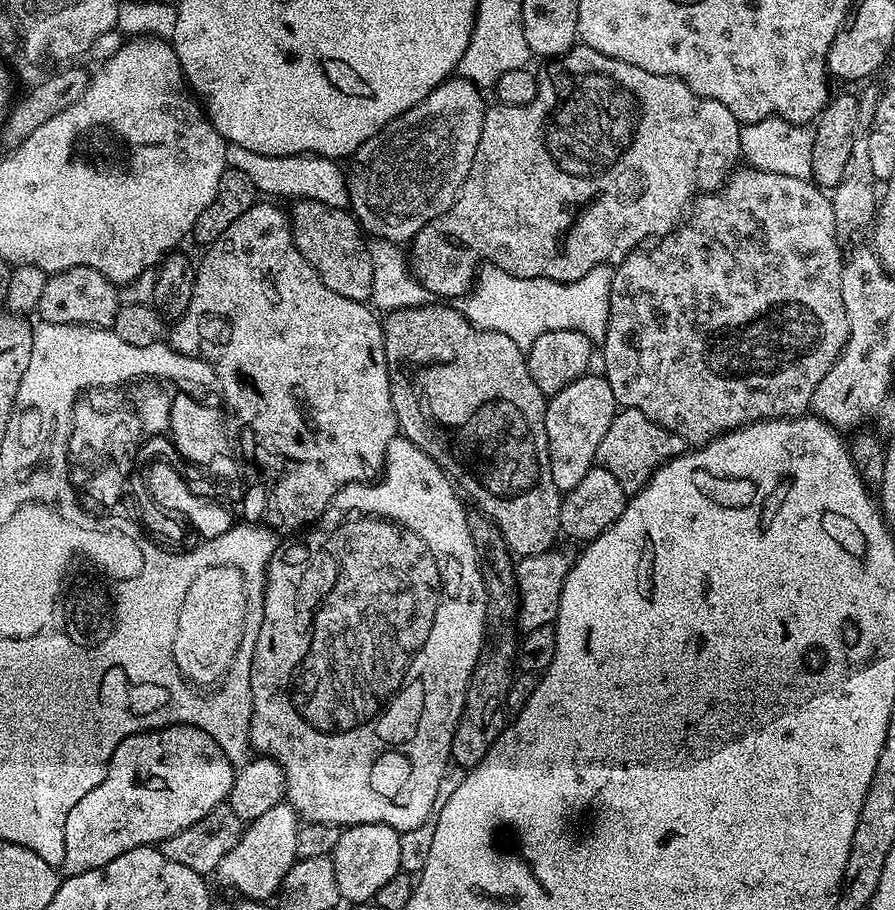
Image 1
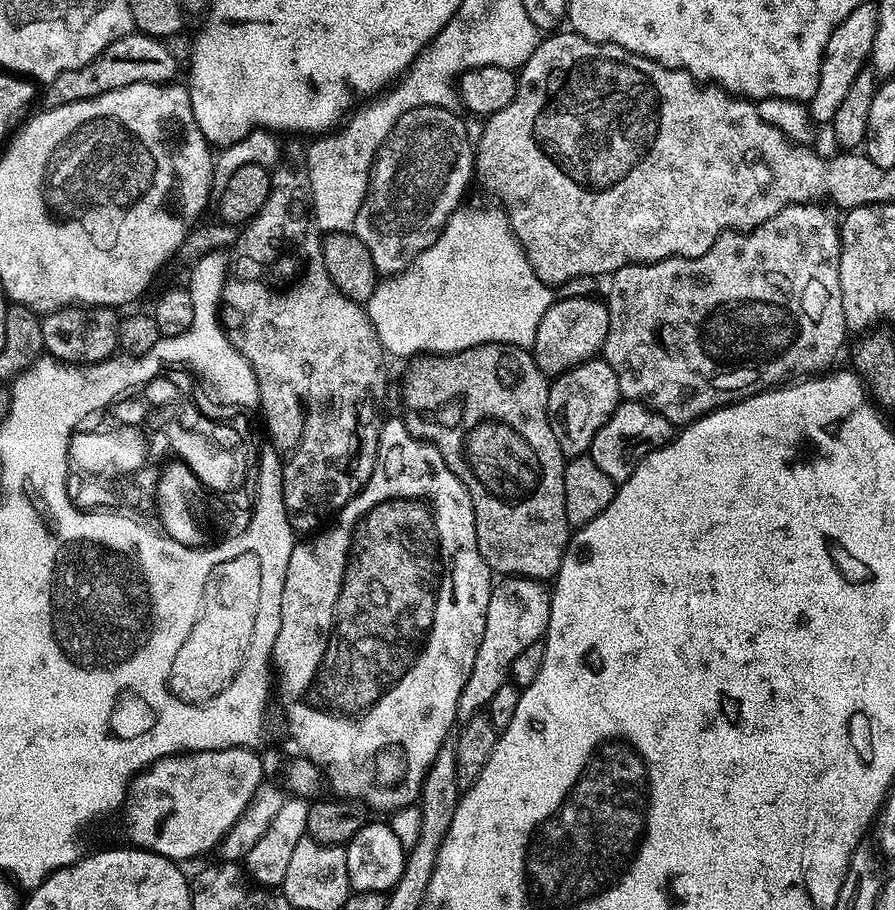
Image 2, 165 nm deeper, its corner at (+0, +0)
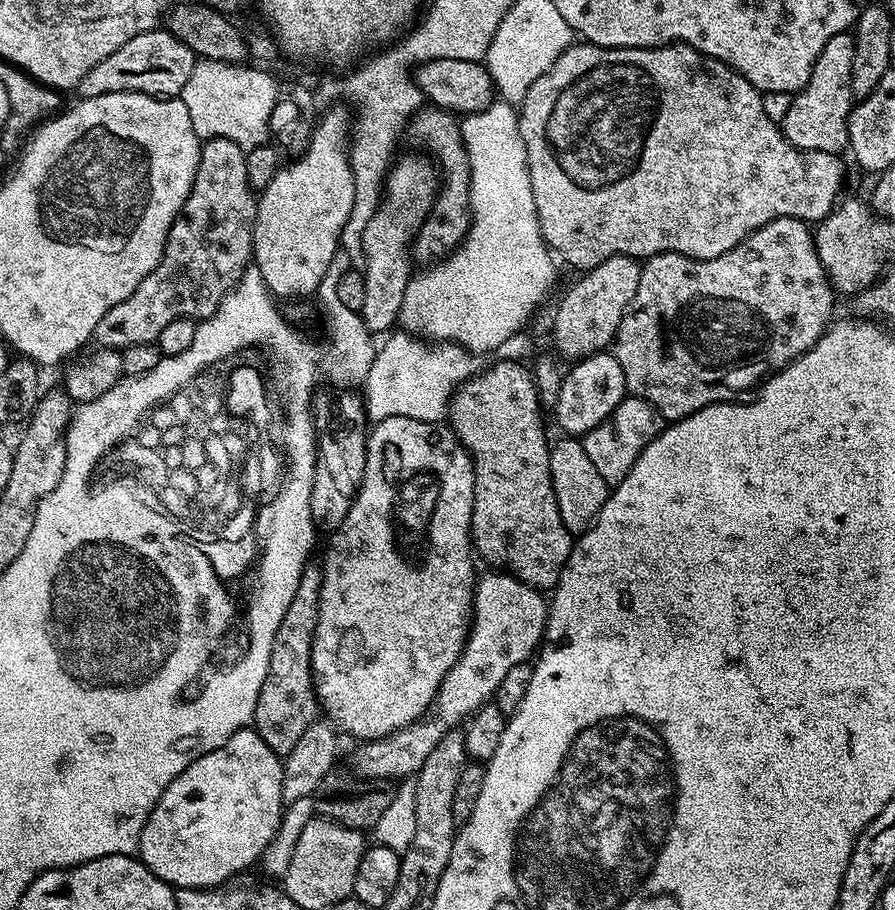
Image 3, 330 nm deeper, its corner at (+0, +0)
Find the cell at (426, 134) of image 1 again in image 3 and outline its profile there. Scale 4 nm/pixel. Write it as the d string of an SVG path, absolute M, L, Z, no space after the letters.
M427 154L416 155L420 156L404 156L400 161L395 161L382 184L380 208L374 214L374 218L370 218L362 234L360 245L364 251L362 275L365 304L361 306L359 314L368 331L373 334L384 331L387 333L392 328L391 324L395 325L399 321L402 298L406 294L409 280L414 275L410 245L415 241L416 231L422 227L430 214L442 183L433 157Z

